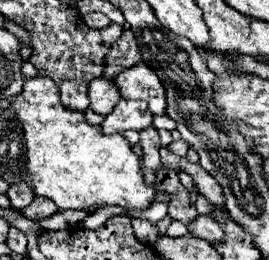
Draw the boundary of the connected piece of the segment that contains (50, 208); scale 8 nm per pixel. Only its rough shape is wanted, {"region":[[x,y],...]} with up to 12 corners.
{"region":[[35,196],[21,216],[39,222],[57,212],[49,198]]}

